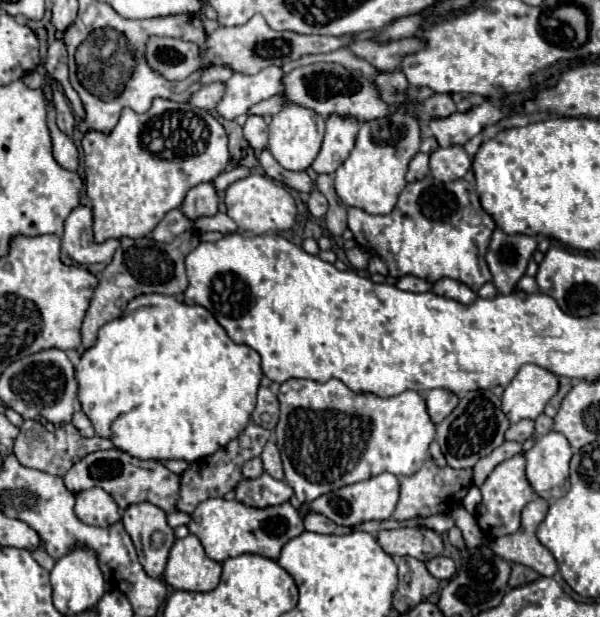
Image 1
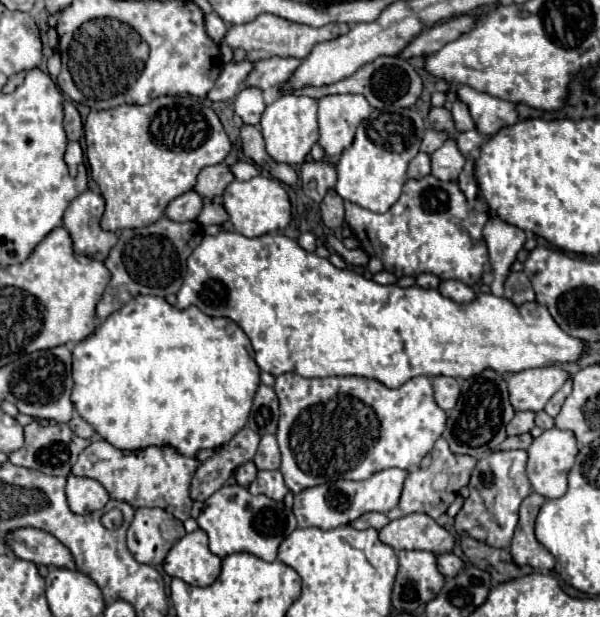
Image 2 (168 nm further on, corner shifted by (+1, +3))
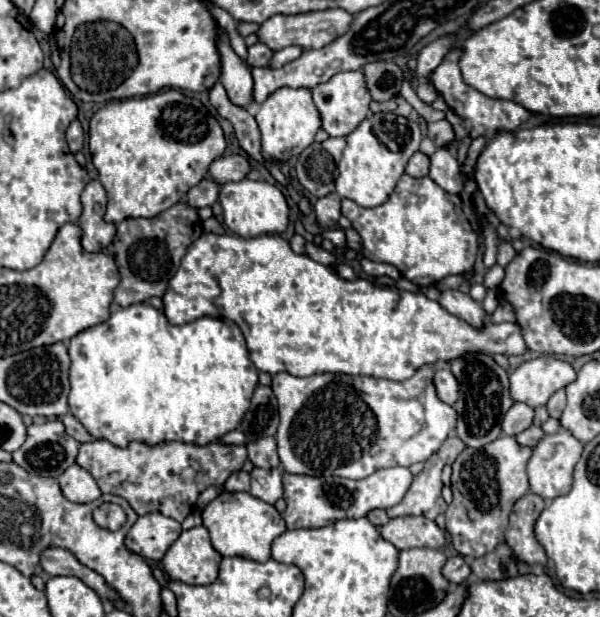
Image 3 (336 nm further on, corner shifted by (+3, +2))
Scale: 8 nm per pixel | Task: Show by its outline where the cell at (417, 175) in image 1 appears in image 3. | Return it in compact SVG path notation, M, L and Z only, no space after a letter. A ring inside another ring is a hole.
M415 152L405 168L405 172L409 176L415 176L415 178L421 178L421 176L427 176L429 174L429 158L423 154L423 152Z

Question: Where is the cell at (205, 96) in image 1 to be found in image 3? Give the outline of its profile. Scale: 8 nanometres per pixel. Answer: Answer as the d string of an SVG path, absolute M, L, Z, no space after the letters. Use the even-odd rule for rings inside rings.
M257 42L253 46L249 46L249 58L247 58L247 64L249 66L267 66L269 64L269 58L273 56L275 52L265 46L263 42Z

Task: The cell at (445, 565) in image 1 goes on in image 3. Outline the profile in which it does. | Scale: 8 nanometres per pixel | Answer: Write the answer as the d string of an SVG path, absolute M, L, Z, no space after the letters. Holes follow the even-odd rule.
M453 556L453 558L449 558L447 564L443 566L443 574L445 574L445 578L447 578L449 582L461 584L461 582L465 582L465 580L471 576L471 568L469 568L469 564L465 562L463 556Z

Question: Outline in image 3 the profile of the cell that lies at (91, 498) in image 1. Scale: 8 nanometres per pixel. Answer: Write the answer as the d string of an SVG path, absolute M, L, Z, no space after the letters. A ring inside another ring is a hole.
M73 464L69 466L61 476L59 476L59 484L61 484L61 490L63 490L63 496L71 502L79 502L79 504L85 504L85 502L93 502L101 496L101 490L97 486L97 482L93 480L93 476L83 470L81 466Z

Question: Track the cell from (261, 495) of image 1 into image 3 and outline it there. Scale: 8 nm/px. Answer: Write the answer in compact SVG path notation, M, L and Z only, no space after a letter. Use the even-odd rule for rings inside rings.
M253 468L251 472L251 490L253 496L275 504L283 496L283 484L281 484L281 468L275 470L261 470Z

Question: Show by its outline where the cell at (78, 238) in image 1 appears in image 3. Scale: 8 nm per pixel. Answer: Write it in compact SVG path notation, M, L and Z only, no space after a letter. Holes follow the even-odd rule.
M91 180L85 186L81 202L83 202L83 214L79 218L79 226L83 230L81 244L87 252L101 252L111 244L115 236L115 224L103 220L107 206L107 192L99 180Z

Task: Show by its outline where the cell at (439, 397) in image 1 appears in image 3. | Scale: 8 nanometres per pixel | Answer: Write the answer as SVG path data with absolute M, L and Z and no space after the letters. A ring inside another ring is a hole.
M439 368L435 372L435 388L437 388L437 394L443 402L455 404L457 394L459 394L459 386L457 386L457 380L449 368Z

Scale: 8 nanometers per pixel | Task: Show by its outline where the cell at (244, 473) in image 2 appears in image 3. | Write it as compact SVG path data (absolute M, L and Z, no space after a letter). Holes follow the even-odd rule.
M239 470L239 472L233 472L225 484L223 484L223 490L225 492L249 492L249 474Z

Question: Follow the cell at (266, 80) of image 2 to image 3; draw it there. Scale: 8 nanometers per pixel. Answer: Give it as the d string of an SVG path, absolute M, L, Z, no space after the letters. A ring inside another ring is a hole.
M287 46L287 48L279 50L279 52L275 52L275 56L271 58L269 66L271 66L271 68L281 68L281 66L285 66L287 62L291 62L291 60L299 58L299 56L301 56L301 52L303 52L303 48L301 48L301 46Z

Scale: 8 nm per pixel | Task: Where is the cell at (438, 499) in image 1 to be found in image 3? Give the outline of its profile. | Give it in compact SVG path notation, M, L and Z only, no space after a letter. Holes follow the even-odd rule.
M451 434L445 444L425 462L423 472L413 478L413 484L405 498L387 510L389 518L397 516L425 516L435 520L437 514L447 510L445 500L441 498L441 468L445 464L453 464L457 454L465 448L457 434Z

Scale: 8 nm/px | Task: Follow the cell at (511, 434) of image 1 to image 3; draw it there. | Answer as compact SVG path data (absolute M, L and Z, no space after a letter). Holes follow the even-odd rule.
M513 402L509 412L503 418L503 432L509 436L517 436L533 424L533 408L523 402Z

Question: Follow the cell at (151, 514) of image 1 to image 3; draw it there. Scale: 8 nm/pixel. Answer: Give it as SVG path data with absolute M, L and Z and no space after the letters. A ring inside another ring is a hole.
M153 512L137 518L125 538L125 544L131 552L143 556L145 560L159 562L181 532L182 527L177 520Z

